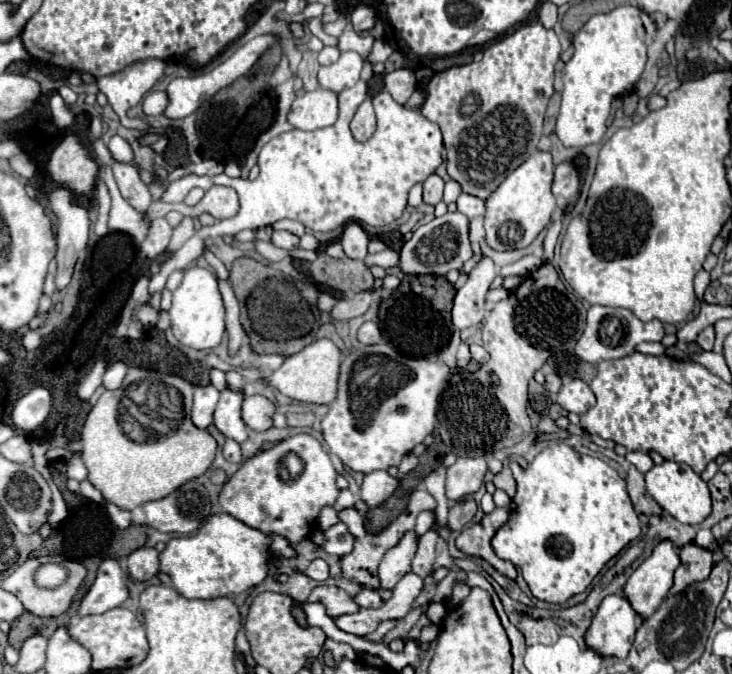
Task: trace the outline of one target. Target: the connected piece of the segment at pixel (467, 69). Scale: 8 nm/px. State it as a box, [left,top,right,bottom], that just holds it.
[416,22,558,200]

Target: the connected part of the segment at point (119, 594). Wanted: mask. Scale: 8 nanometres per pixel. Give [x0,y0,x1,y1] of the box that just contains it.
[80,558,126,614]

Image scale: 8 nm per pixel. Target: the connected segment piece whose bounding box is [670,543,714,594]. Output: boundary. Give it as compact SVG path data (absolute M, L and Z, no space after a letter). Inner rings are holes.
M694 543L682 546L680 560L682 560L682 564L676 570L674 586L670 590L672 594L682 592L688 584L706 580L710 576L710 572L712 572L712 566L714 566L712 550L702 548L702 546L696 546Z

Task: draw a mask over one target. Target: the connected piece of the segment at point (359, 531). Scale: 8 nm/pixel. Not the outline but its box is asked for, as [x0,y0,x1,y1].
[340,508,366,538]

